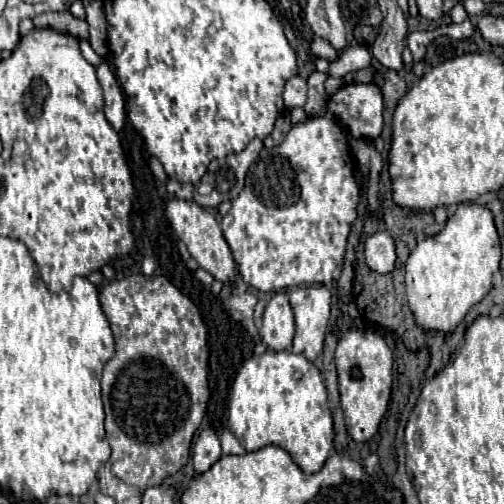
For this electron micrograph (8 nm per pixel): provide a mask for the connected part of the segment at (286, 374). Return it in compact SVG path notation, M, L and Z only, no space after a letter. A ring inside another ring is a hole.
M266 350L262 356L246 360L229 390L227 409L230 432L248 452L276 444L290 454L302 472L312 474L324 466L332 450L332 412L320 370L290 350Z

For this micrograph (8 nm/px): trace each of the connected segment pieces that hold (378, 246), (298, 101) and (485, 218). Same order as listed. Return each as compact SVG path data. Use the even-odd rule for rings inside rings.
M376 232L366 240L364 254L372 270L380 274L388 274L394 268L394 260L396 260L392 236L388 236L388 232Z
M294 76L286 82L284 86L284 106L286 110L292 110L296 106L304 106L306 104L306 80L300 76Z
M460 204L444 230L422 240L406 262L406 298L416 324L424 332L452 334L468 310L482 302L492 288L492 276L500 266L500 238L492 212L478 204Z

